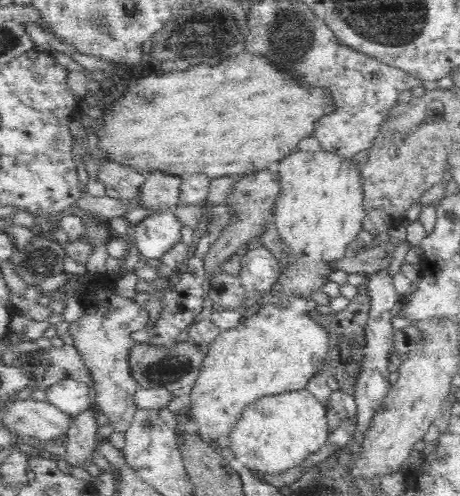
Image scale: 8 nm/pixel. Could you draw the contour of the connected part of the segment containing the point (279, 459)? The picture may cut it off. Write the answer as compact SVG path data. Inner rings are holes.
M308 389L263 396L243 409L244 412L230 431L227 442L235 457L250 470L272 476L283 473L324 446L330 434L327 408Z

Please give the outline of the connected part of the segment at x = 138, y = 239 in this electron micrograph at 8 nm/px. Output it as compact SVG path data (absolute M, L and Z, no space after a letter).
M154 213L144 217L131 230L142 261L160 259L174 244L181 240L182 224L177 221L173 213Z

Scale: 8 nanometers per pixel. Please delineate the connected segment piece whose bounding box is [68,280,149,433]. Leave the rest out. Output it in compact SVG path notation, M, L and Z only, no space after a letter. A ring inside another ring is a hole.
M102 280L102 288L96 288L96 308L87 309L85 304L83 307L84 314L69 325L70 338L96 379L93 400L96 400L114 431L126 433L138 410L133 395L140 387L132 378L129 369L130 348L135 345L131 335L147 326L149 314L142 307L138 307L134 300L122 299L116 295L114 282L110 280Z

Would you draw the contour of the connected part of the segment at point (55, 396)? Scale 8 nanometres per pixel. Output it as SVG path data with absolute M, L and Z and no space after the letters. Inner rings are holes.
M70 377L52 384L45 392L49 404L72 418L84 412L92 402L88 383Z

